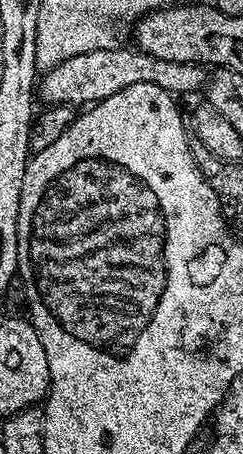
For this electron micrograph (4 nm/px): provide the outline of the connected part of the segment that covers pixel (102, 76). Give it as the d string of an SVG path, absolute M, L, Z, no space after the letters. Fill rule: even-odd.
M131 47L103 48L102 50L86 51L74 58L64 59L55 67L47 69L38 84L38 94L50 106L67 104L88 106L124 90L127 86L138 85L139 82L150 82L162 86L173 94L192 92L206 80L205 69L201 65L174 62L173 60L156 58L148 52L141 52Z

